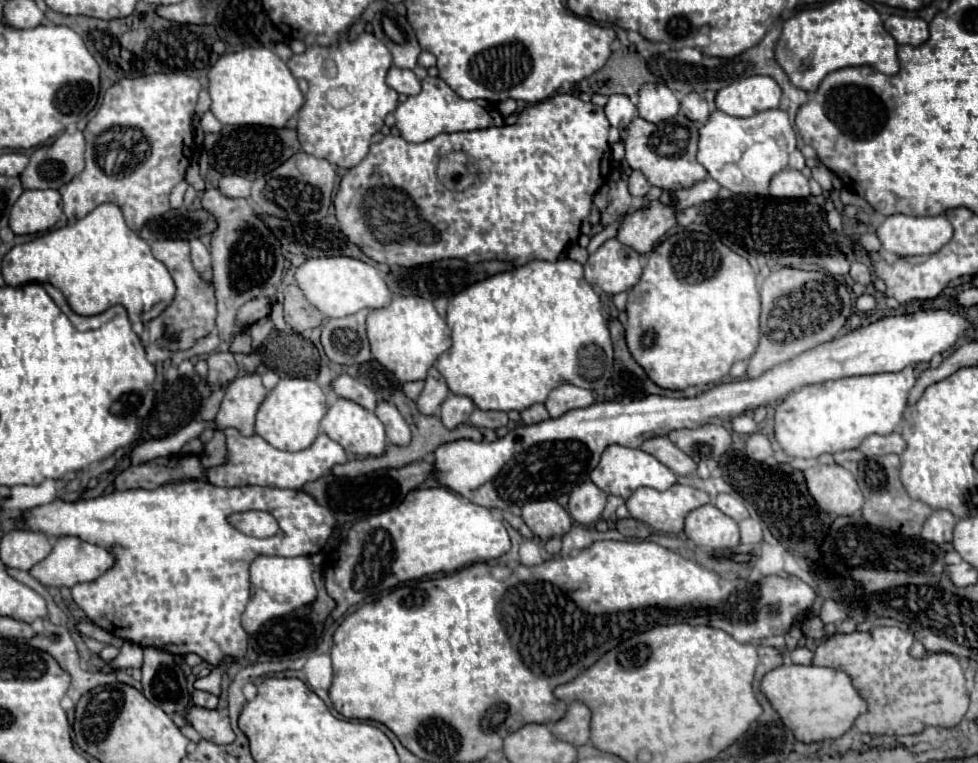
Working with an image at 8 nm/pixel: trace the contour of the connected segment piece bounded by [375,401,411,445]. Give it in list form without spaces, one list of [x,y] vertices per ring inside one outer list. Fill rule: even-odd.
[[[379,401],[377,409],[375,409],[375,415],[383,421],[389,443],[393,443],[393,445],[409,445],[411,429],[405,423],[405,419],[401,417],[401,413],[397,411],[397,407],[393,407],[393,405],[385,403],[385,401]]]

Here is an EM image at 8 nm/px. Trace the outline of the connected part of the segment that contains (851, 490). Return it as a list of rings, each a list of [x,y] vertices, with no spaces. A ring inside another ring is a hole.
[[[821,465],[805,469],[809,493],[817,505],[835,515],[855,515],[863,507],[863,493],[855,477],[841,465]]]

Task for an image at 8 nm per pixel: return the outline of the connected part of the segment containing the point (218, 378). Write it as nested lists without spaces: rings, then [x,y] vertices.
[[[223,351],[223,353],[211,353],[207,357],[209,373],[207,373],[207,383],[211,385],[227,385],[237,377],[237,363],[233,359],[233,353]]]

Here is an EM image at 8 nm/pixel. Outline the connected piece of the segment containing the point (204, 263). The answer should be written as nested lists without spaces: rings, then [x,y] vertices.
[[[201,239],[191,241],[191,259],[195,269],[203,275],[203,279],[211,279],[211,255],[209,249],[201,243]]]

